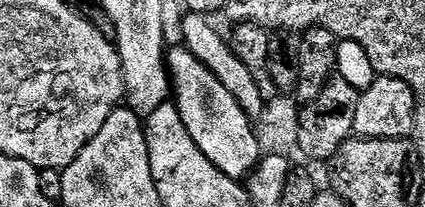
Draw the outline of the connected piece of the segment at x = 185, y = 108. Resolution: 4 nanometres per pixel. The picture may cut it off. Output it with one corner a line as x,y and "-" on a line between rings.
184,46
172,47
168,51
166,65
177,114
196,146
228,178
241,180
248,177
263,156
250,115
224,88
218,77

